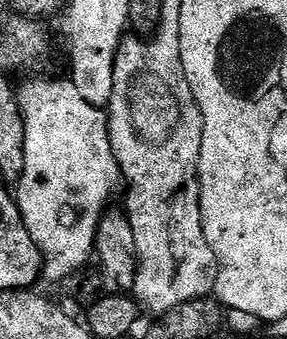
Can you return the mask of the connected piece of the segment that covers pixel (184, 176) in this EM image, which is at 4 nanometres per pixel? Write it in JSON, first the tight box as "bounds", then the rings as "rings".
{"bounds":[105,19,217,317],"rings":[[[167,19],[167,23],[158,23],[155,39],[146,43],[143,39],[124,38],[119,45],[119,52],[115,55],[113,65],[113,97],[105,108],[107,116],[107,132],[113,149],[113,157],[119,166],[119,174],[122,182],[127,183],[127,204],[125,210],[129,225],[133,225],[133,241],[137,241],[137,253],[139,254],[139,268],[135,274],[135,290],[133,298],[140,308],[152,311],[156,317],[162,317],[173,308],[182,303],[192,303],[194,299],[208,298],[215,289],[215,276],[217,264],[215,254],[209,245],[209,241],[203,232],[203,218],[201,217],[201,205],[199,204],[199,158],[201,157],[201,145],[203,144],[203,118],[201,109],[193,97],[193,89],[185,77],[185,69],[181,65],[181,43],[175,43],[175,19]]]}

